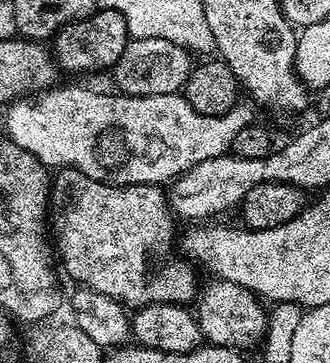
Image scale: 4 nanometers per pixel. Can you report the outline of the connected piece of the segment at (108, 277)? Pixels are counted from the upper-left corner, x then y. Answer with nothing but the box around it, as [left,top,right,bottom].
[51,169,195,309]

